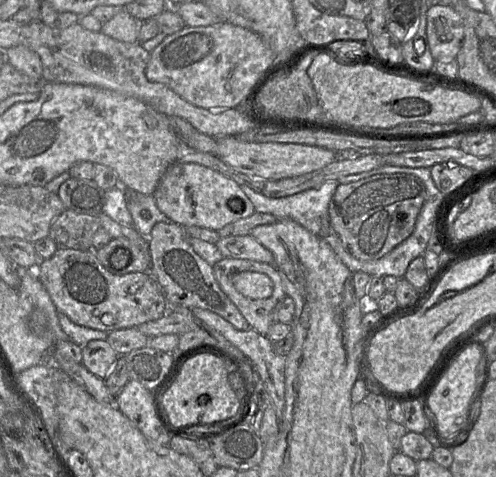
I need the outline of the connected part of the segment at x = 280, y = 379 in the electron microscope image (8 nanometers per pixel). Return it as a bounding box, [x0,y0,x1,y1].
[192,308,286,429]

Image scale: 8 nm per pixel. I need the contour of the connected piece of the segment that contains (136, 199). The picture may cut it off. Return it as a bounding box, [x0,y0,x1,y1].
[116,180,172,237]

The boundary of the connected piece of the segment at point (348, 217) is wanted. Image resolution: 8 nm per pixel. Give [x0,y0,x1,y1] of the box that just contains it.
[330,173,425,260]

